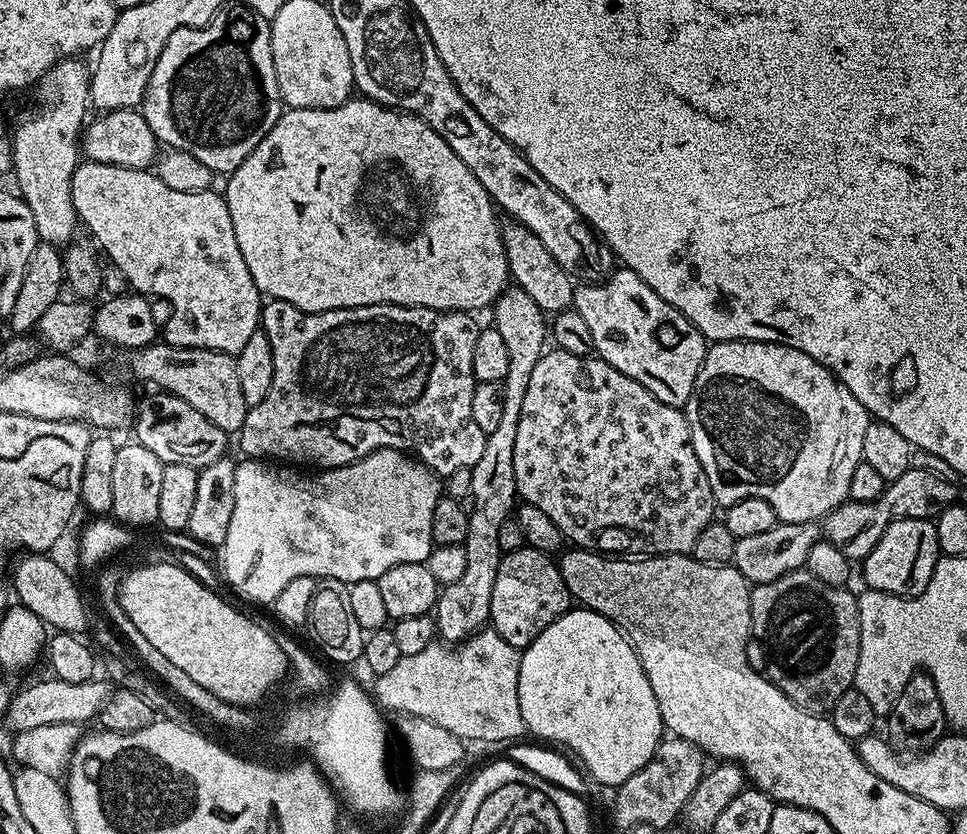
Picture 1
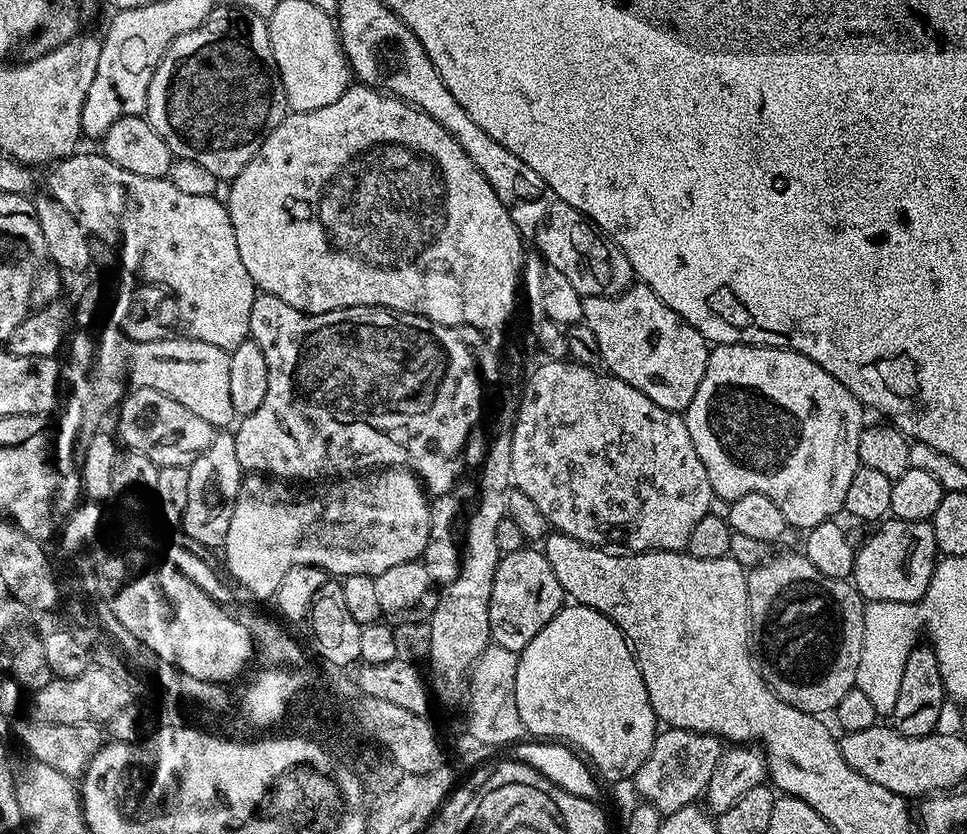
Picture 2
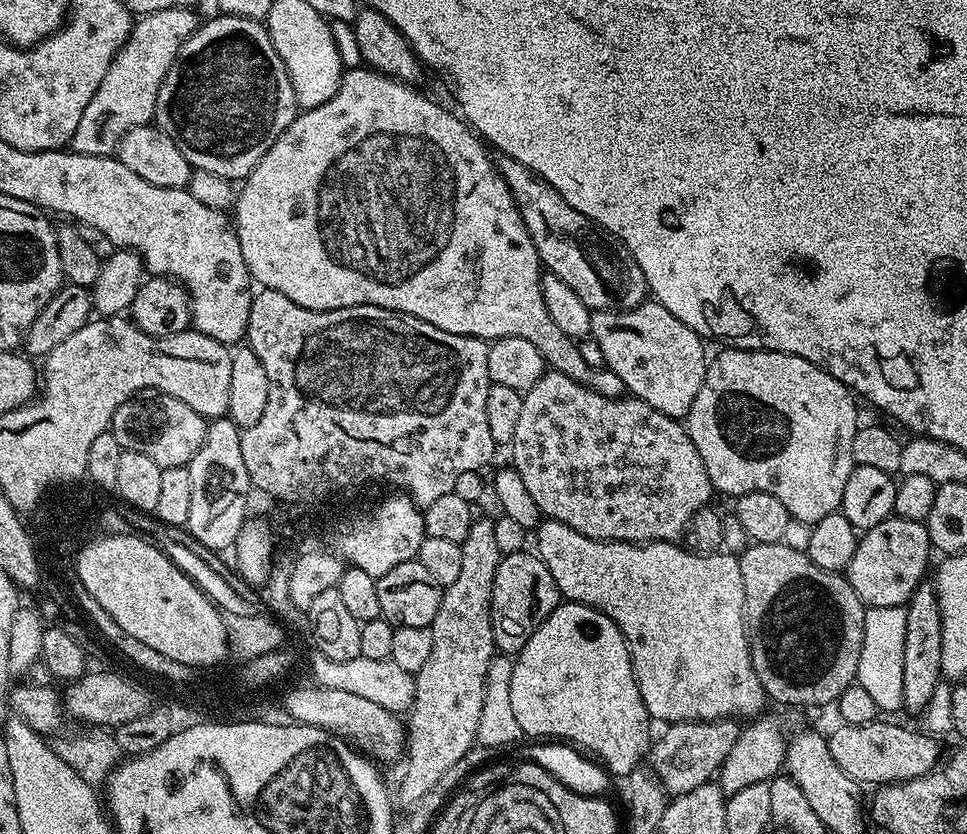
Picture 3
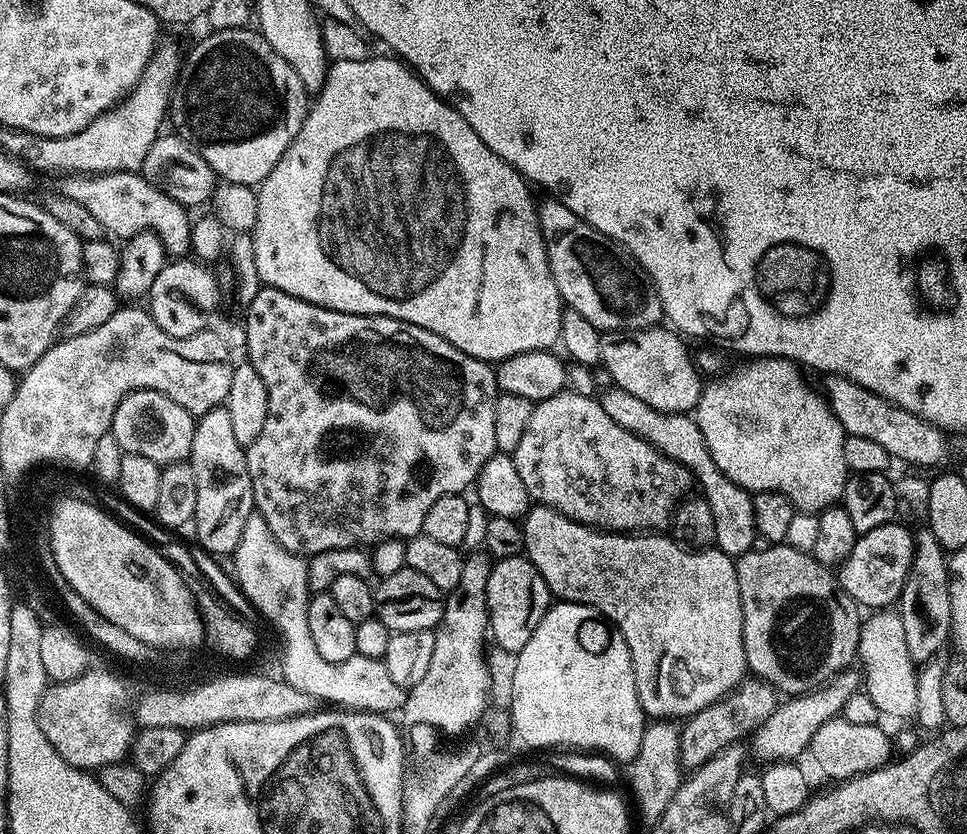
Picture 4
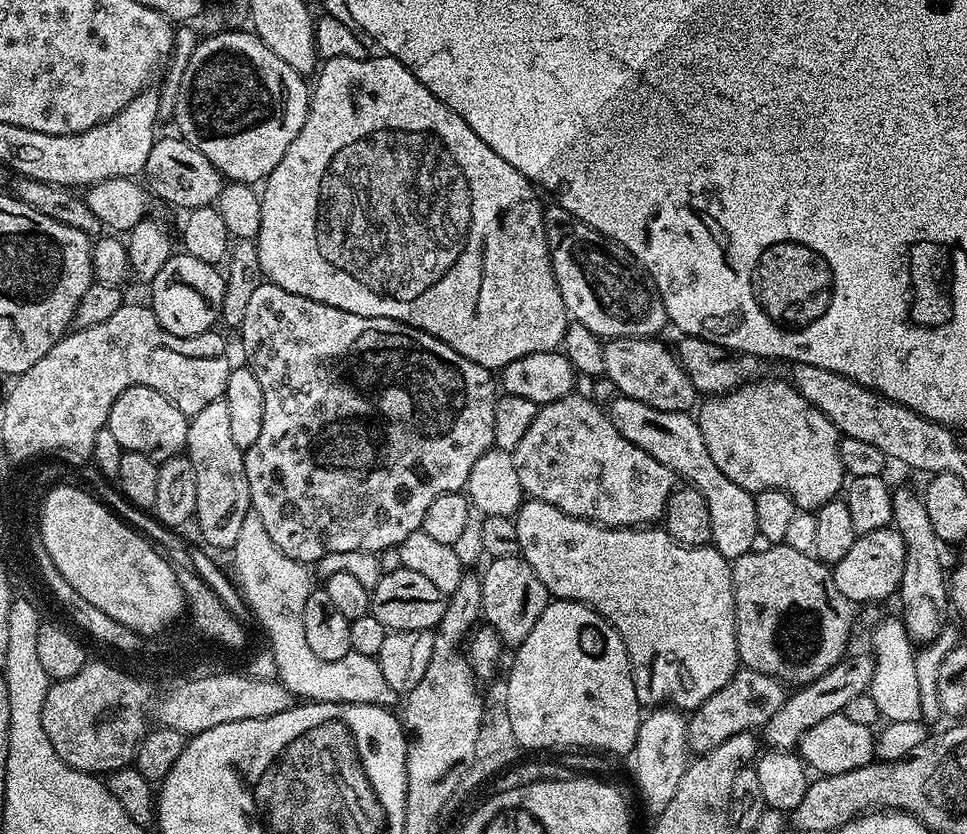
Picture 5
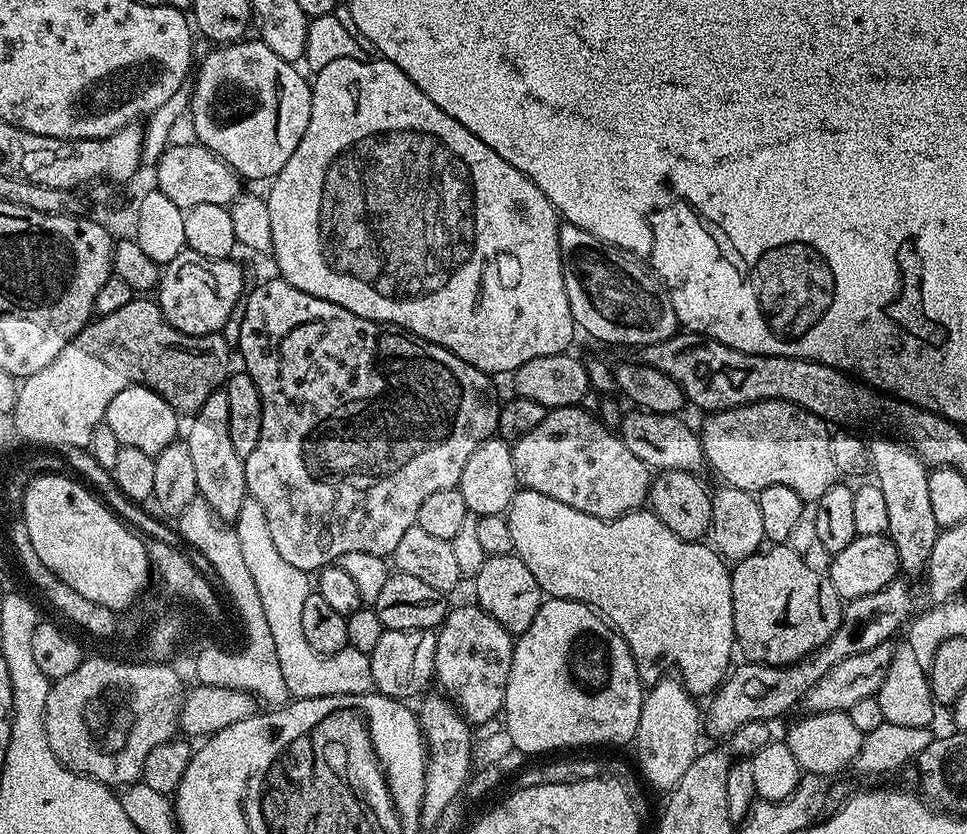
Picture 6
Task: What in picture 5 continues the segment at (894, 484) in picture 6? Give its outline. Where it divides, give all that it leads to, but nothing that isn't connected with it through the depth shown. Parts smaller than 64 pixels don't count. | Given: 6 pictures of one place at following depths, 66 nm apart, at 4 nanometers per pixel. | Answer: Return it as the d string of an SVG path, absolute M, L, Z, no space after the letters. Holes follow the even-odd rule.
M896 488L892 494L892 524L894 525L896 531L902 534L902 538L906 542L906 570L902 570L902 582L900 583L900 590L898 593L898 600L901 600L904 603L904 613L902 613L902 619L904 625L906 626L906 630L908 631L908 636L913 642L913 645L916 646L923 646L930 643L934 638L938 638L938 634L940 631L946 627L946 620L944 620L944 604L945 608L946 605L949 603L950 600L950 584L949 581L946 579L946 572L944 576L944 564L940 561L940 548L942 549L942 542L938 538L938 534L934 534L934 526L930 526L930 518L926 514L926 506L924 505L923 499L919 495L916 496L914 493L911 492L908 488Z

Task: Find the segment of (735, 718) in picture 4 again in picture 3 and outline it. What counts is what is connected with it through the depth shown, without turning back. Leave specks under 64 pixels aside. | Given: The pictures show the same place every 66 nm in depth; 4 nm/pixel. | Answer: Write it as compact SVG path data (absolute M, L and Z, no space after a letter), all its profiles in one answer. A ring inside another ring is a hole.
M732 718L718 720L677 720L669 723L660 737L655 737L647 763L653 776L659 780L669 797L681 796L698 786L709 783L719 773L726 754L738 742L741 725Z

